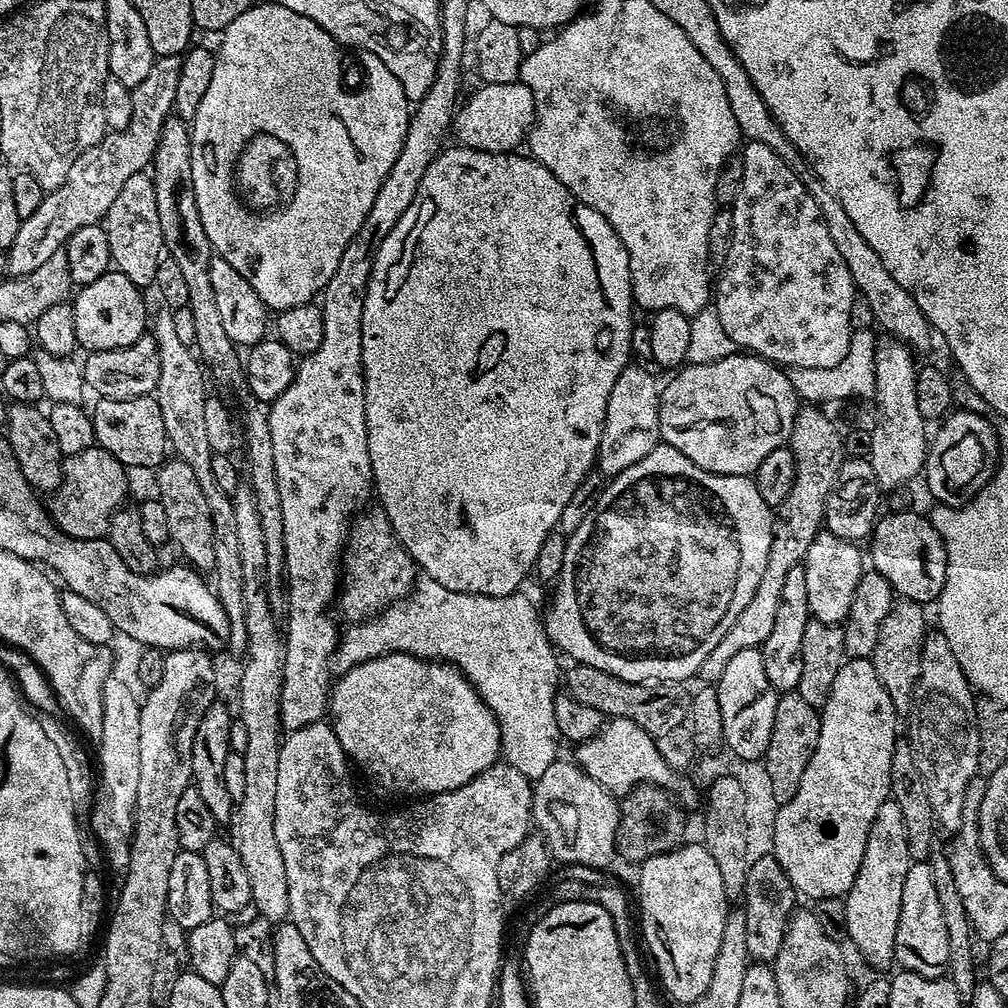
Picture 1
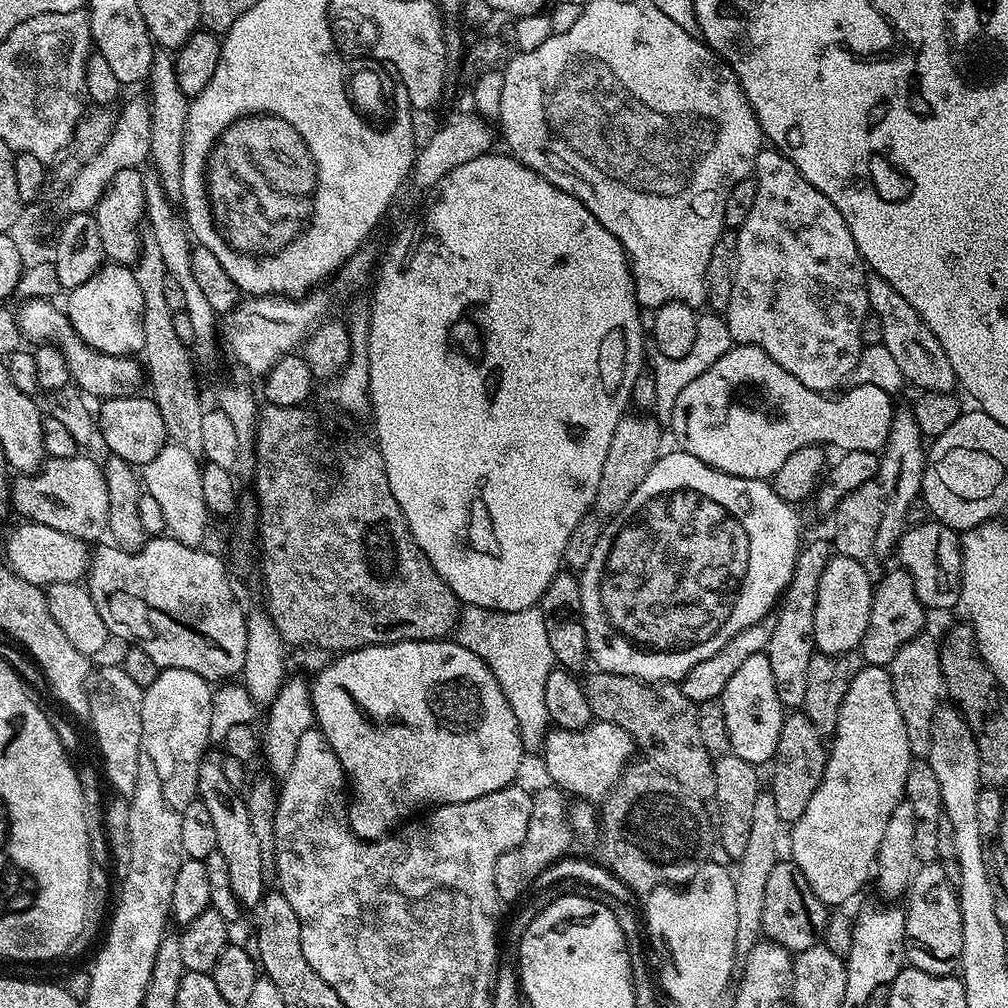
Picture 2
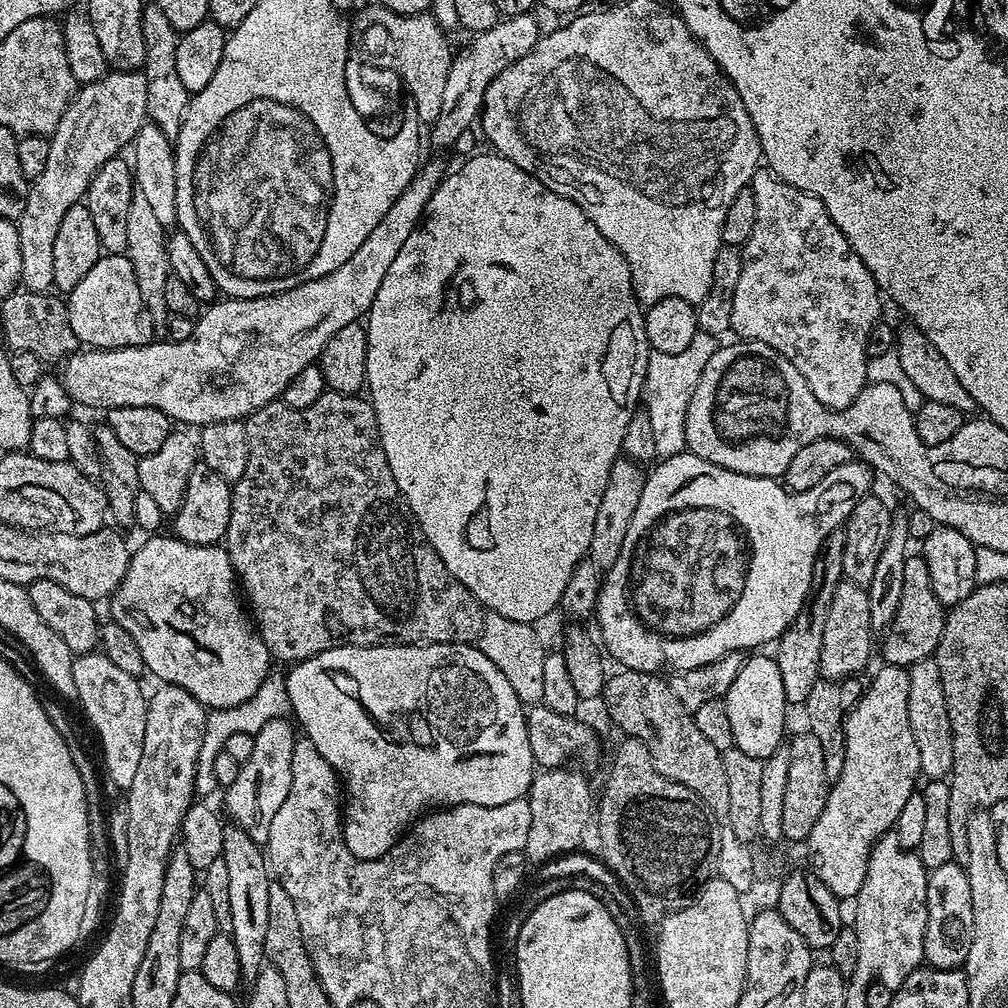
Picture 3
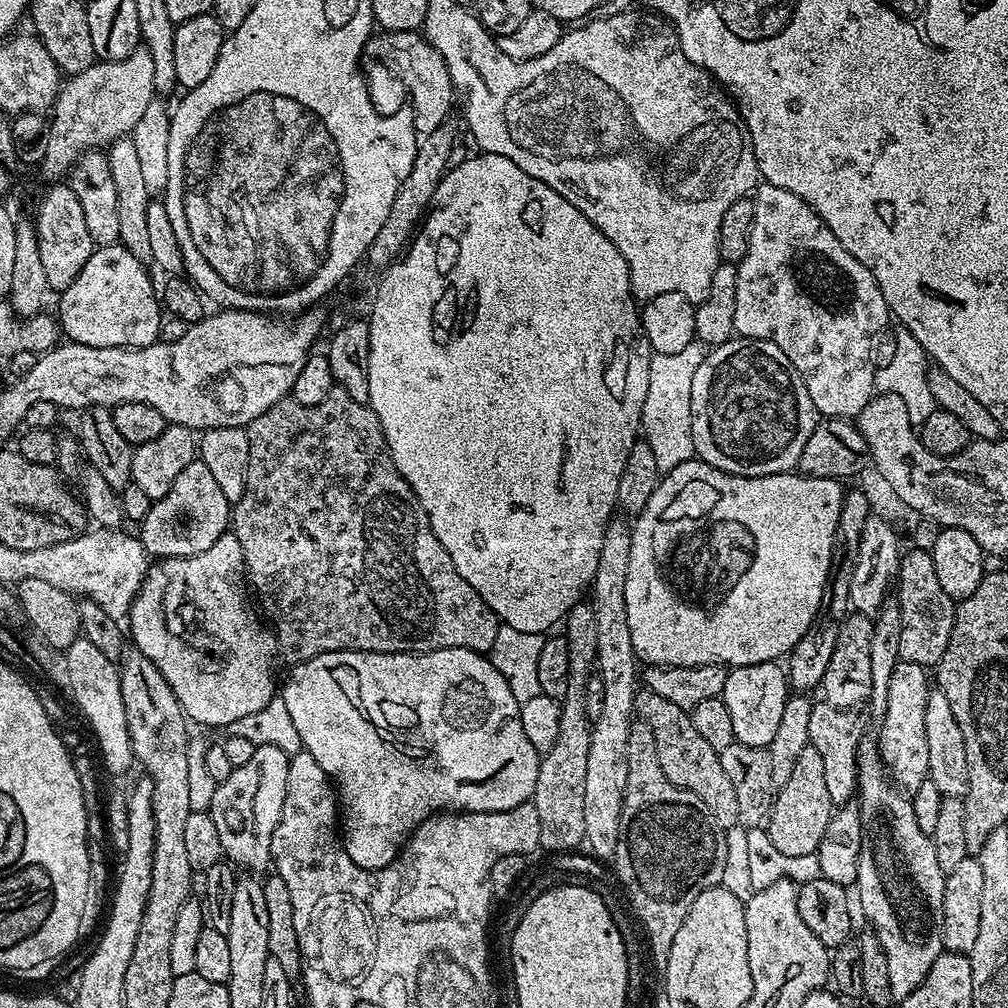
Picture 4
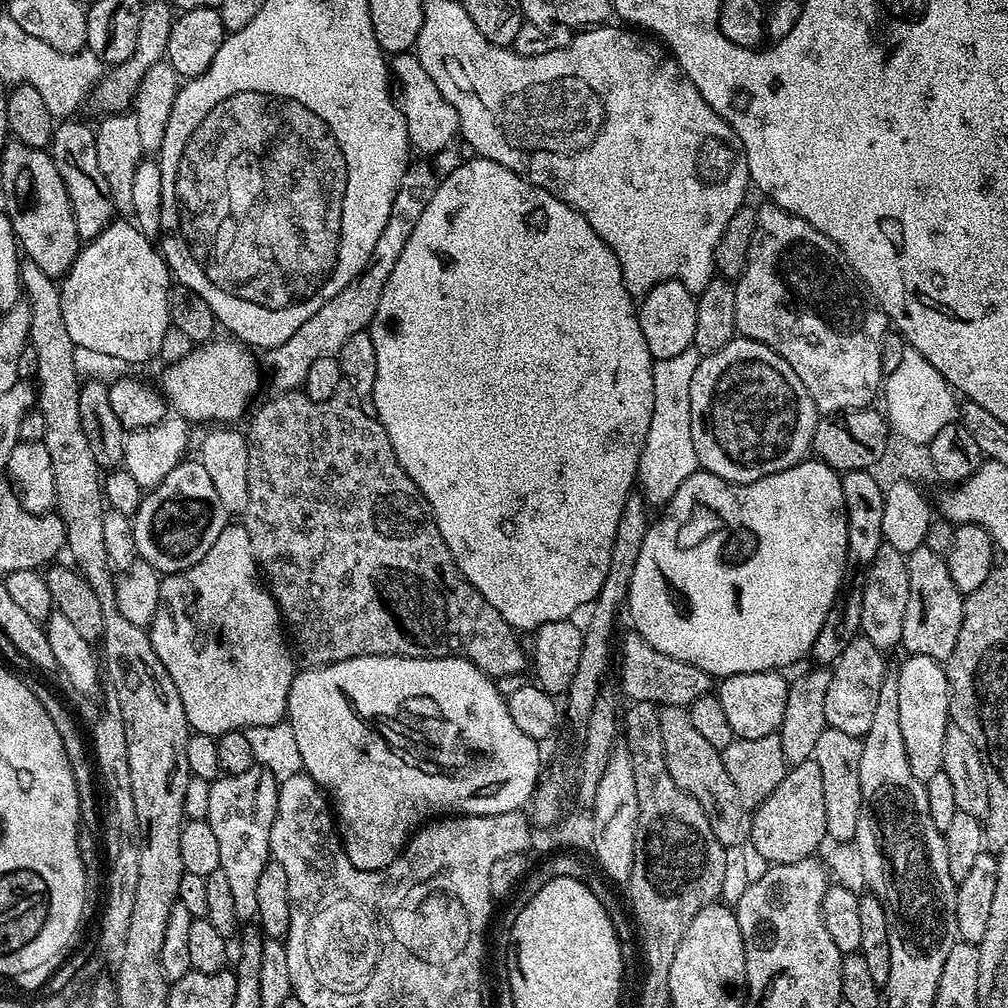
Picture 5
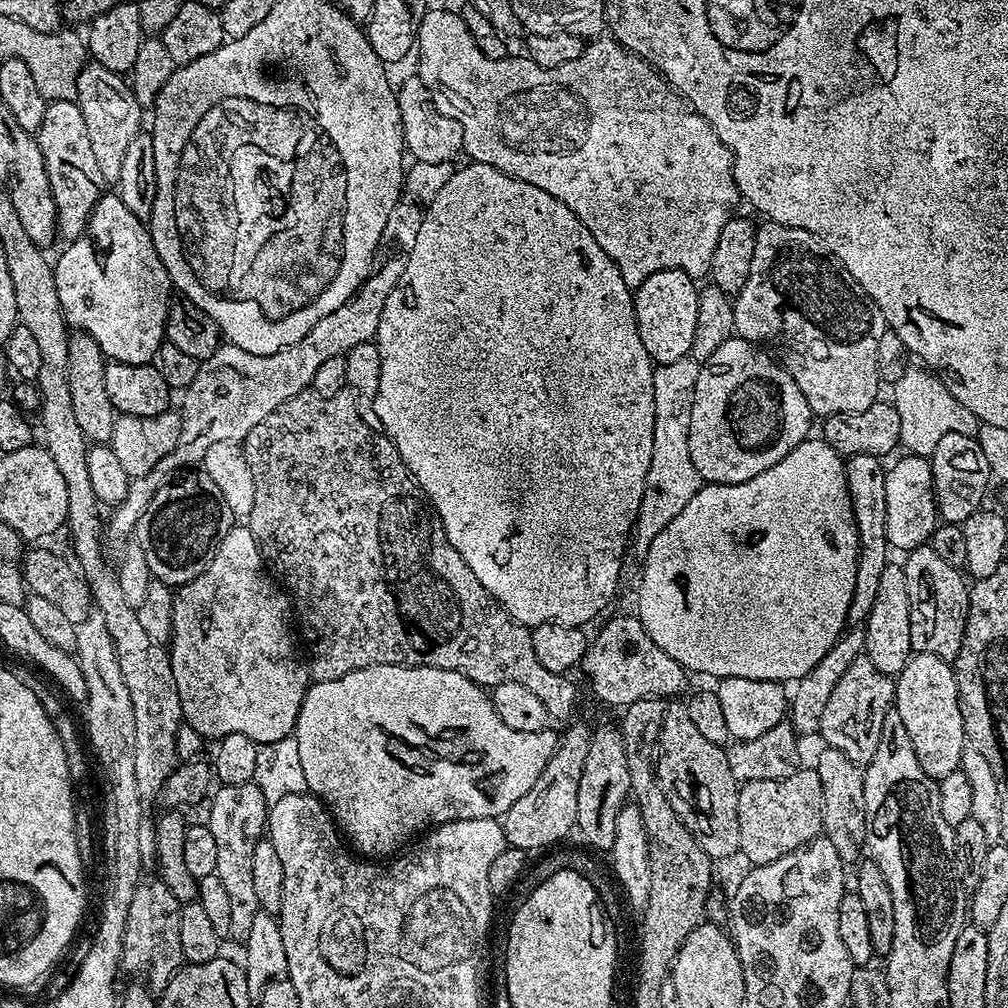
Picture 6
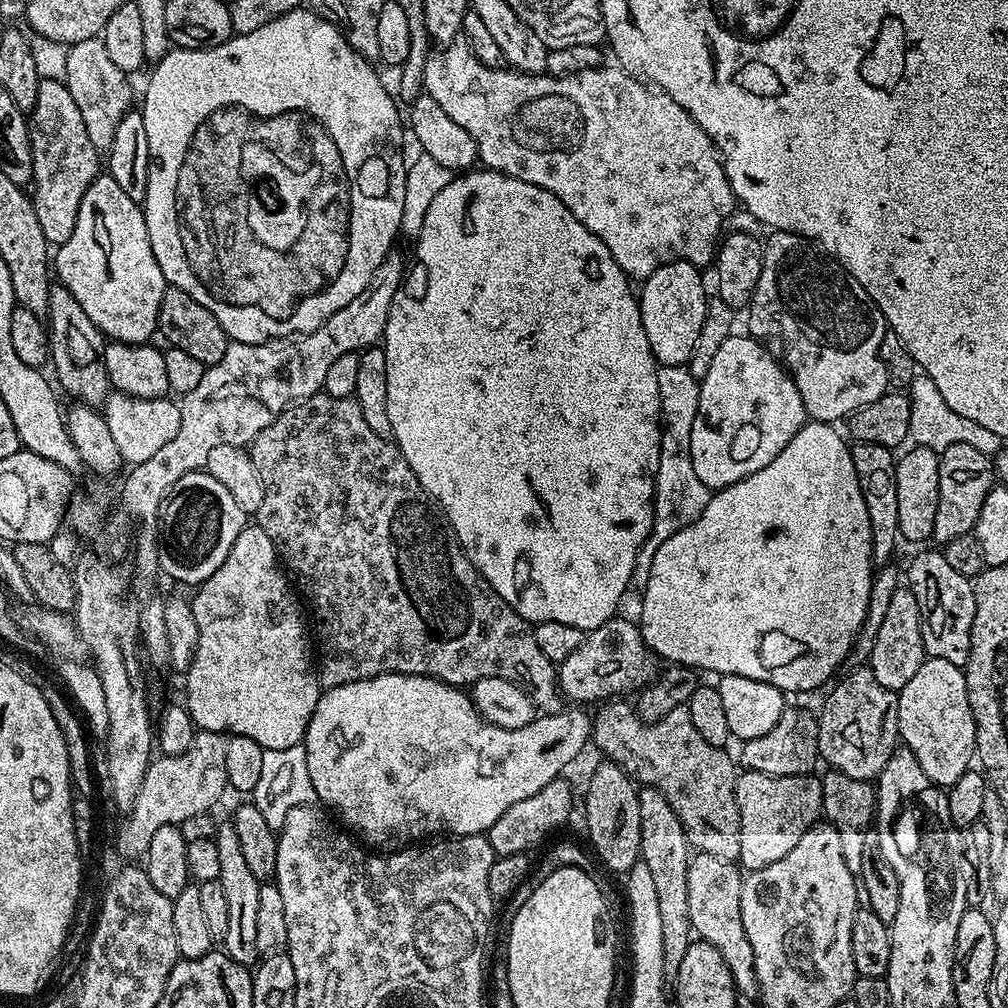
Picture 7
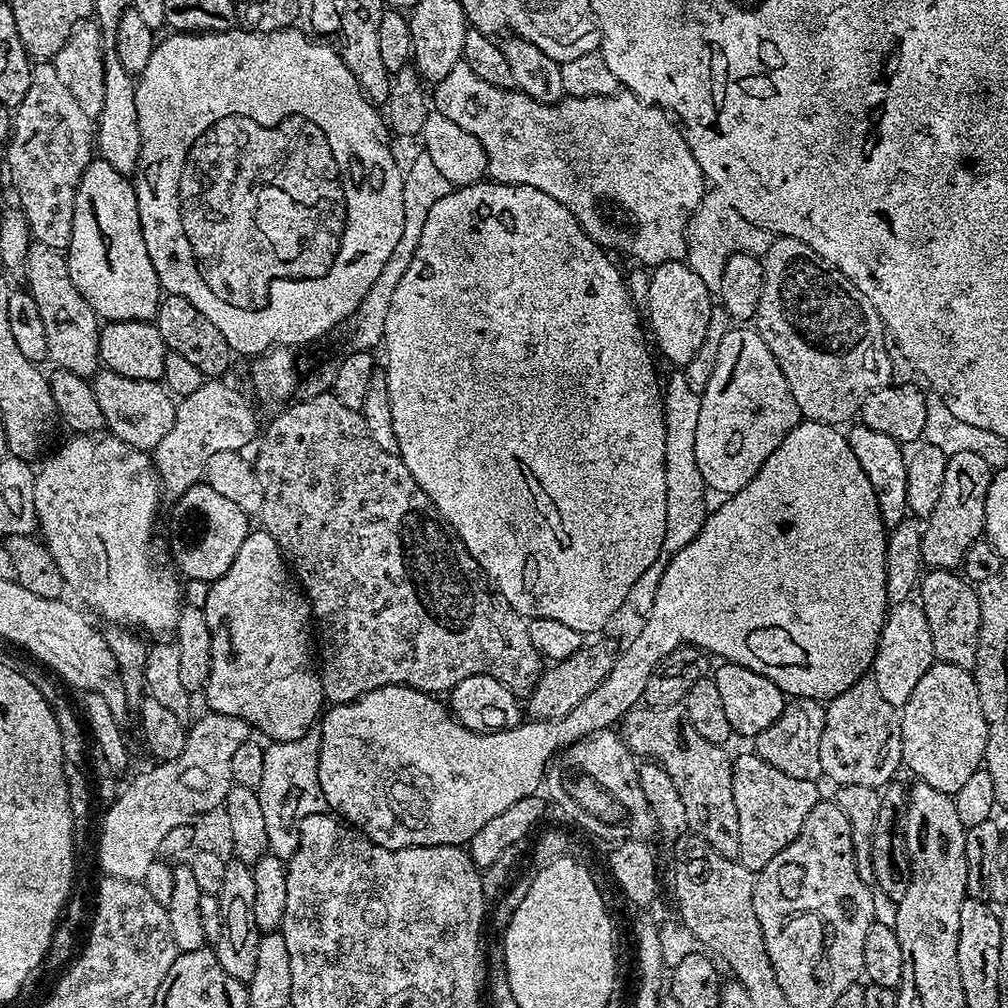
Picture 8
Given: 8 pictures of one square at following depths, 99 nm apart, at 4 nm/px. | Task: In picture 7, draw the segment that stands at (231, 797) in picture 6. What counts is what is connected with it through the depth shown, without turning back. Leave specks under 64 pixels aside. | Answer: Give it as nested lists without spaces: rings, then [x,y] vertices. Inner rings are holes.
[[[224,822],[224,825],[214,833],[214,839],[218,846],[218,859],[221,867],[219,882],[222,890],[226,890],[226,903],[228,903],[228,925],[226,925],[226,938],[222,942],[222,948],[234,962],[252,966],[257,963],[261,955],[256,941],[258,938],[256,912],[261,881],[256,880],[253,872],[249,870],[246,857],[242,854],[242,842],[231,822]]]

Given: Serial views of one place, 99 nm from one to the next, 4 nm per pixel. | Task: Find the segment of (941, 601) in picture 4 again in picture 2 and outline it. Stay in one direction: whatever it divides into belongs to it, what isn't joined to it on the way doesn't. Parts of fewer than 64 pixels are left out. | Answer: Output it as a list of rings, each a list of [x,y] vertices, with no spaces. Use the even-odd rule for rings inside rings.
[[[899,566],[893,568],[893,572],[886,573],[881,580],[877,579],[872,589],[870,620],[866,622],[866,634],[862,634],[862,642],[858,649],[859,655],[864,655],[864,664],[891,664],[894,654],[898,654],[898,650],[902,650],[906,642],[910,642],[925,631],[926,609],[914,590],[910,574]]]

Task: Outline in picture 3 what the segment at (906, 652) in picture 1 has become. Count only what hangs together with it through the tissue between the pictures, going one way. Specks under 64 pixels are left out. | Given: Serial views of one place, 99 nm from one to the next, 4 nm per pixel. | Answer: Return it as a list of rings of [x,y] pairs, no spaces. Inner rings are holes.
[[[929,658],[913,664],[908,669],[910,678],[910,730],[914,730],[914,742],[918,742],[918,762],[921,773],[928,780],[943,780],[954,766],[954,742],[950,714],[946,710],[946,694],[942,694],[942,678],[938,674],[938,662]]]

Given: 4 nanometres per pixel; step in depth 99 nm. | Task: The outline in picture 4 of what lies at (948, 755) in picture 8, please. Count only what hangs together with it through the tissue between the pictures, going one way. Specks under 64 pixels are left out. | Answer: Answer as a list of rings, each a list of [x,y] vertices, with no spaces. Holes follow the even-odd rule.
[[[901,660],[894,666],[890,690],[886,690],[886,710],[882,714],[884,721],[880,724],[878,747],[889,776],[904,790],[915,790],[928,779],[930,749],[926,746],[926,702],[929,691],[930,676],[922,665]]]

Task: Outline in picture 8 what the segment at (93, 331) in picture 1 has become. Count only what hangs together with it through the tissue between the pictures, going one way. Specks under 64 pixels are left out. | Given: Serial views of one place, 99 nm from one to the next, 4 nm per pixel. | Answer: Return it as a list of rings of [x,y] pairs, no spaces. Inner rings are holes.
[[[102,158],[92,159],[82,174],[74,206],[74,234],[66,255],[78,294],[101,321],[155,321],[162,289],[142,234],[136,184]]]

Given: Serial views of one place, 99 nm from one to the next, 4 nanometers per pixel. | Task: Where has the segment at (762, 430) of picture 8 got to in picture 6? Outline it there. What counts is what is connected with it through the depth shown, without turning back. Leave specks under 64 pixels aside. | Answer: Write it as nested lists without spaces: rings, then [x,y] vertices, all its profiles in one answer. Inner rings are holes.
[[[733,338],[722,342],[708,363],[701,367],[698,386],[694,390],[694,410],[690,410],[690,459],[701,481],[710,484],[741,484],[762,470],[770,470],[794,446],[809,439],[814,414],[798,390],[798,382],[788,373],[779,359],[767,356],[763,347],[748,340]]]

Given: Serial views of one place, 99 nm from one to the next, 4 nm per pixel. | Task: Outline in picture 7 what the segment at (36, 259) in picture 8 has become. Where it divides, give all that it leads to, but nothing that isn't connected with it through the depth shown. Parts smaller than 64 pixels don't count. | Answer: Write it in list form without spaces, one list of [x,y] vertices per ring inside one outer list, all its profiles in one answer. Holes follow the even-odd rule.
[[[59,282],[53,283],[50,289],[46,329],[50,368],[56,371],[57,380],[73,396],[71,398],[73,401],[99,409],[110,391],[104,361],[106,337],[98,330],[98,326],[94,326],[94,322],[90,322],[86,310],[78,306],[74,294],[70,294],[70,290],[66,290]]]

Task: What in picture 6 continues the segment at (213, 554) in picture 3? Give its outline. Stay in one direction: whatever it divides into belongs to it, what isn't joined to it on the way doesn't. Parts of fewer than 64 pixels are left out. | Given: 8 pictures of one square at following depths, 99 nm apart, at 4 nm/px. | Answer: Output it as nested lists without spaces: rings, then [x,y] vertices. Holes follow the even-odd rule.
[[[234,526],[222,538],[220,549],[217,550],[215,558],[190,582],[179,585],[175,589],[172,605],[174,614],[172,615],[172,638],[170,641],[170,655],[172,658],[172,669],[174,670],[174,682],[178,686],[178,698],[182,706],[183,723],[189,724],[198,734],[205,738],[219,738],[226,734],[246,734],[255,744],[269,744],[278,742],[282,738],[293,735],[298,722],[298,712],[302,710],[302,702],[308,693],[310,683],[310,668],[300,657],[300,652],[296,649],[296,636],[292,633],[292,620],[294,624],[294,605],[285,589],[274,579],[273,573],[266,567],[263,552],[260,551],[260,544],[254,538],[252,531],[247,526]]]

